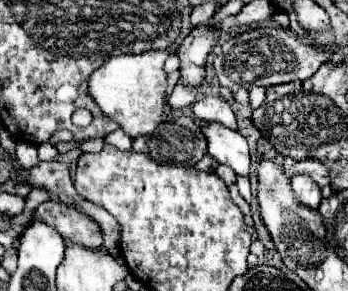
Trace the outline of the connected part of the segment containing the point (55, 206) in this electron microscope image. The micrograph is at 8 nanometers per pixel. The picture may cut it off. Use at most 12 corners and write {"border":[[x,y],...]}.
{"border":[[60,200],[42,202],[32,224],[44,222],[66,242],[100,248],[102,234],[96,222],[78,208]]}

